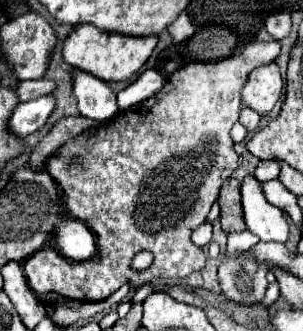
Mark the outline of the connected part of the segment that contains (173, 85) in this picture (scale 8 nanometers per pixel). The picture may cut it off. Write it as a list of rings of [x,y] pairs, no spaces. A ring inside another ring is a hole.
[[[270,40],[270,42],[248,42],[248,44],[240,46],[238,52],[232,54],[230,58],[226,58],[226,60],[208,62],[208,64],[200,64],[200,62],[188,64],[188,66],[176,70],[176,72],[170,76],[168,84],[166,84],[154,98],[150,98],[150,100],[146,100],[146,102],[142,102],[142,104],[136,104],[136,106],[128,108],[128,110],[126,110],[120,118],[116,118],[114,122],[110,122],[110,124],[106,124],[106,126],[102,126],[102,128],[94,128],[92,132],[86,132],[84,138],[82,138],[82,136],[72,138],[68,144],[64,144],[64,146],[58,150],[58,156],[52,154],[52,158],[48,160],[48,170],[50,170],[50,174],[54,176],[54,180],[60,184],[60,188],[62,188],[64,194],[66,194],[64,206],[66,206],[66,210],[68,210],[70,216],[74,216],[74,218],[86,222],[86,226],[92,230],[92,234],[94,234],[94,238],[96,238],[96,246],[98,246],[96,250],[98,250],[98,252],[96,252],[96,256],[92,256],[90,260],[72,262],[72,260],[66,260],[64,256],[60,256],[54,248],[46,246],[46,248],[42,248],[40,252],[36,252],[34,256],[30,256],[30,258],[26,260],[26,268],[24,268],[26,272],[24,272],[24,274],[26,274],[26,278],[30,278],[28,286],[30,286],[36,294],[54,292],[54,294],[60,294],[60,296],[70,298],[70,300],[90,300],[90,302],[94,302],[94,300],[106,300],[112,292],[116,292],[116,290],[118,290],[122,284],[126,284],[126,282],[132,282],[132,290],[134,290],[136,286],[140,286],[140,284],[144,284],[144,282],[152,282],[152,280],[156,280],[156,278],[186,278],[186,276],[190,276],[190,274],[194,274],[194,272],[200,272],[200,270],[204,268],[204,264],[206,264],[206,256],[204,256],[204,252],[202,252],[198,246],[192,244],[190,234],[192,234],[192,230],[194,230],[200,222],[206,220],[206,216],[208,216],[208,212],[210,212],[214,200],[218,198],[218,192],[220,192],[222,182],[228,180],[228,178],[232,176],[232,172],[236,170],[236,166],[238,166],[238,156],[236,156],[236,152],[234,152],[234,144],[232,144],[232,138],[230,138],[230,128],[238,122],[238,114],[240,114],[240,90],[242,90],[242,86],[246,84],[248,74],[250,74],[254,68],[272,64],[272,62],[276,60],[276,56],[280,54],[280,48],[282,48],[282,46],[280,46],[278,40]],[[144,250],[148,250],[148,252],[154,254],[154,262],[152,262],[150,268],[138,272],[138,270],[132,268],[132,260],[134,260],[134,256],[136,256],[138,252],[144,252]]]

